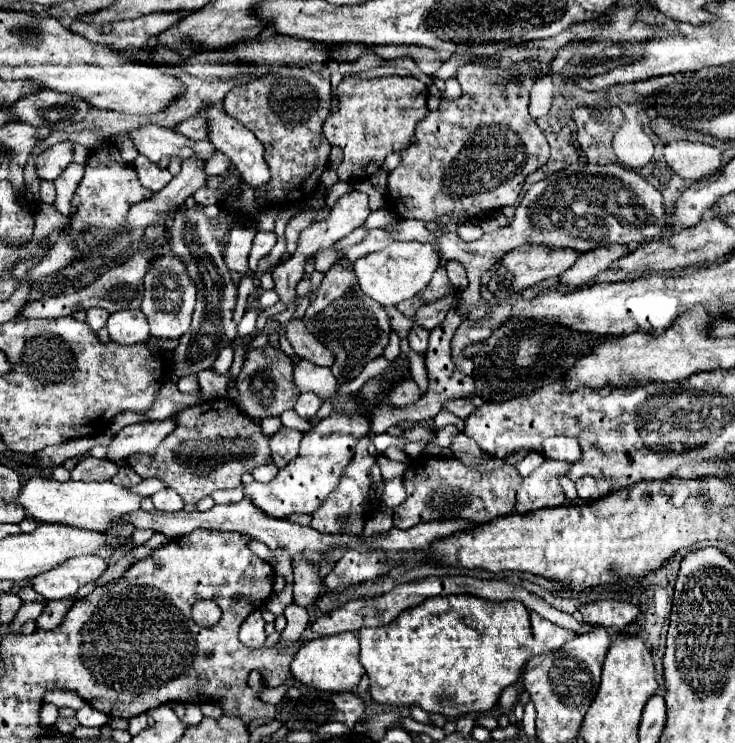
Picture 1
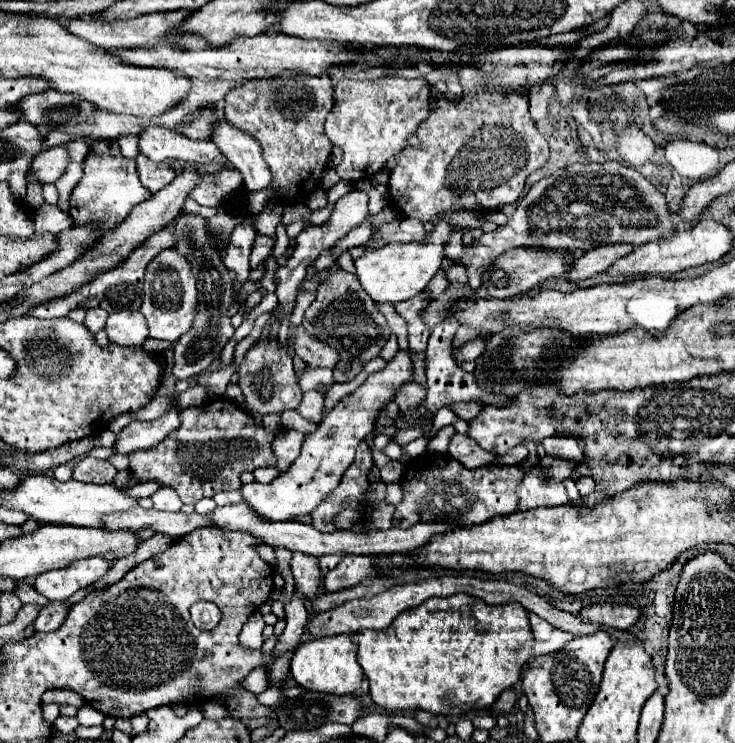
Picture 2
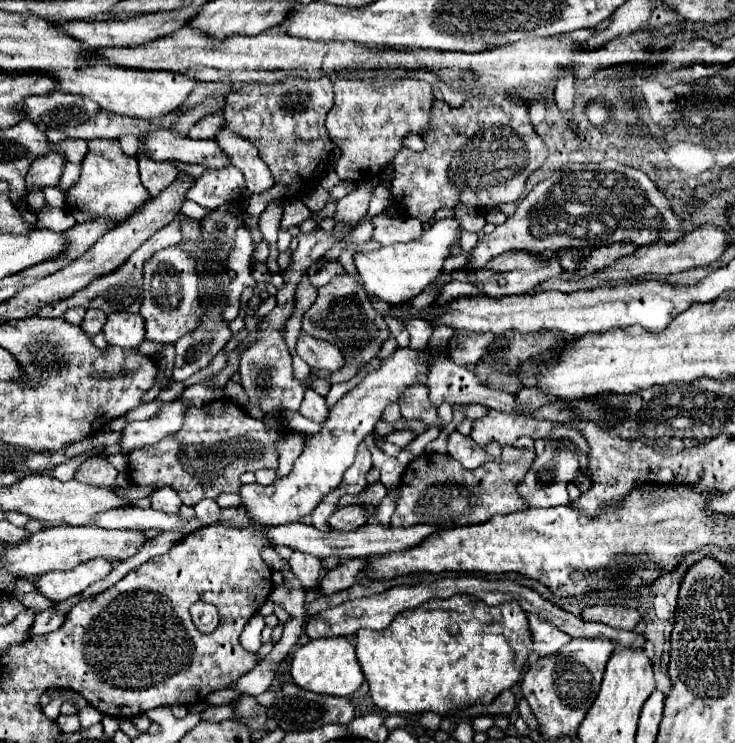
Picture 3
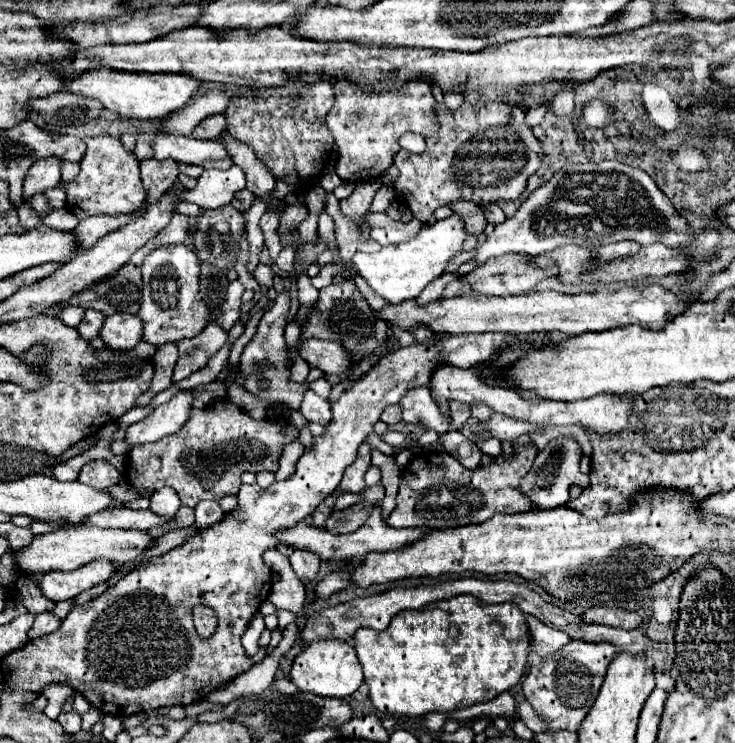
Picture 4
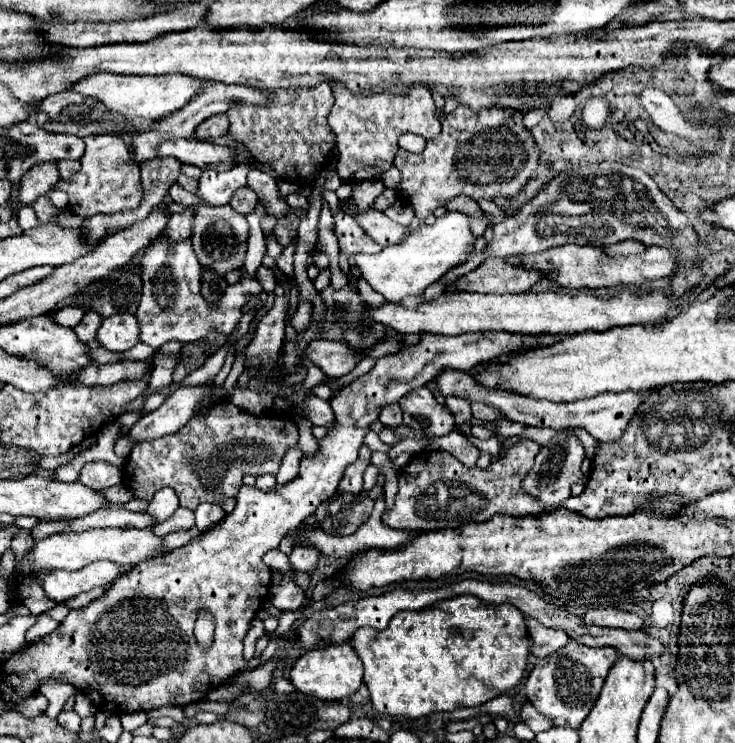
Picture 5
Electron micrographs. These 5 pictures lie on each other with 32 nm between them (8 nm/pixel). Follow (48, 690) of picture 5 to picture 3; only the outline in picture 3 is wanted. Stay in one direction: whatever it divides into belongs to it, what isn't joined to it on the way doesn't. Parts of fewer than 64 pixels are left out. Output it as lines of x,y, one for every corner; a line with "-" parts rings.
52,688
50,690
50,694
52,694
52,700
50,700
50,704
48,706
44,706
42,708
42,712
44,712
44,716
48,718
48,720
56,720
58,716
60,716
60,700
58,700
58,692
62,692
62,688

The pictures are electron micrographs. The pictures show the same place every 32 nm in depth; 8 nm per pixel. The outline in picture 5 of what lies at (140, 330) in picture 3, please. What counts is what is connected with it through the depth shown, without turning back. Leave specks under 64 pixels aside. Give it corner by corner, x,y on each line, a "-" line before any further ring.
116,314
102,320
96,338
102,348
122,354
140,342
140,324
134,314

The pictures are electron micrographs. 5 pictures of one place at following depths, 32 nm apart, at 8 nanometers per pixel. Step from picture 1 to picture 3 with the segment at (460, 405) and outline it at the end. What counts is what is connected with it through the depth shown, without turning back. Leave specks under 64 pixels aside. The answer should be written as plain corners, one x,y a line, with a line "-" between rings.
464,404
464,406
460,406
460,412
468,418
468,420
478,420
480,416
484,416
484,412
486,412
488,408
486,406
482,406
482,404

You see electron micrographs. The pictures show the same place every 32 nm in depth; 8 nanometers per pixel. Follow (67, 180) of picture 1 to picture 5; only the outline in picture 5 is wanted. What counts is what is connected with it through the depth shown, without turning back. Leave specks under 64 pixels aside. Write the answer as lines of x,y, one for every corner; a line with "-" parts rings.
60,160
58,170
60,170
62,180
70,180
80,170
80,162
78,160

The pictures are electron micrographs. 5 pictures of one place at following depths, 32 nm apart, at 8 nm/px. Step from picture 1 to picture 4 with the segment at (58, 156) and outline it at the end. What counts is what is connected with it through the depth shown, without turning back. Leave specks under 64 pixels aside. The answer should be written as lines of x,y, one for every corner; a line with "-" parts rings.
48,156
48,160
36,160
36,164
32,164
32,168
24,178
24,194
22,194
24,200
30,200
30,196
34,194
58,186
60,164
62,160
56,160
56,156

